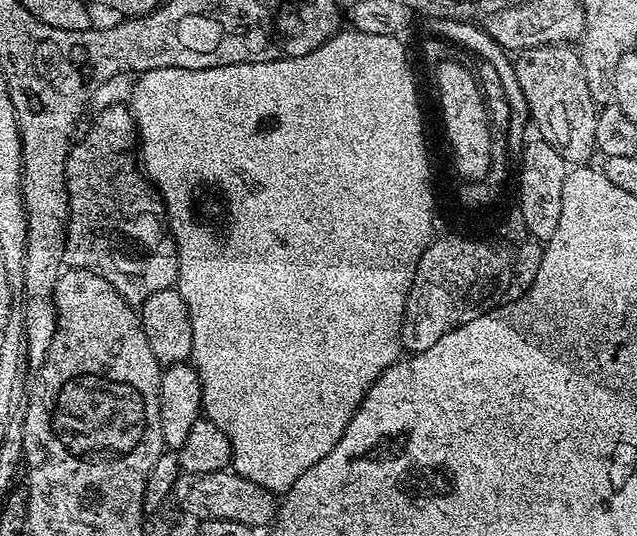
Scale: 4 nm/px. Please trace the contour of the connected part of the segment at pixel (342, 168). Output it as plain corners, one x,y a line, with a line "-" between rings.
349,28
349,29
346,29
346,30
345,30
345,31
344,31
344,32
338,32
338,33
337,33
337,35
335,35
335,37
334,37
334,38
328,38
328,39
327,39
327,40
326,40
326,42
325,42
325,43
323,43
323,44
322,44
322,45
321,45
321,46
320,46
320,47
319,47
319,48
315,48
315,52
307,52
307,56
299,56
299,57
298,57
298,58
284,58
284,59
283,59
283,60
271,60
271,61
270,61
270,62
252,62
252,63
251,63
251,64
231,64
231,65
230,65
230,66
220,66
220,67
219,67
219,68
207,68
207,69
206,69
206,70
192,70
192,69
191,69
191,68
159,68
159,69
158,69
158,70
152,70
152,71
151,71
151,72
147,72
147,73
146,73
146,74
142,74
142,75
140,75
140,77
138,77
138,78
137,78
137,79
136,79
136,81
137,81
137,87
135,87
135,88
134,88
134,90
133,90
133,102
132,102
132,101
131,101
131,109
132,109
132,112
133,112
133,120
134,120
134,122
136,122
136,124
137,124
137,137
138,137
138,139
139,139
139,166
140,166
140,169
141,169
141,170
142,170
142,171
143,171
143,173
144,173
144,175
145,175
145,177
146,177
146,178
148,178
148,179
149,179
149,181
150,181
150,182
152,182
152,183
153,183
153,185
154,185
154,187
155,187
155,189
156,189
156,191
157,191
157,193
158,193
158,194
160,194
160,196
161,196
161,201
162,201
162,202
164,202
164,204
165,204
165,220
166,220
166,223
167,223
167,225
168,225
168,228
169,228
169,233
170,233
170,234
172,234
172,236
173,236
173,239
174,239
174,240
175,240
175,244
176,244
176,245
177,245
177,259
178,259
178,260
179,260
179,268
178,268
178,269
177,269
177,280
176,280
176,283
175,283
175,288
176,288
176,290
178,290
178,292
180,292
180,293
181,293
181,295
182,295
182,296
183,296
183,300
184,300
184,301
185,301
185,303
186,303
186,304
187,304
187,308
188,308
188,309
189,309
189,315
190,315
190,316
191,316
191,336
192,336
192,337
193,337
193,339
192,339
192,340
191,340
191,365
192,365
192,367
193,367
193,368
194,368
194,370
196,370
196,372
197,372
197,374
198,374
198,378
199,378
199,384
200,384
200,385
201,385
201,386
202,386
202,404
201,404
201,408
202,408
202,411
203,411
203,414
204,414
204,417
206,417
206,418
208,418
208,419
209,419
209,421
211,421
211,422
213,422
213,423
214,423
214,424
215,424
215,428
223,428
223,436
227,436
227,440
228,440
228,441
229,441
229,443
230,443
230,444
231,444
231,448
232,448
232,449
233,449
233,461
232,461
232,463
231,463
231,470
232,470
232,471
233,471
233,472
234,472
234,473
236,473
236,474
238,474
238,475
239,475
239,476
241,476
241,477
245,477
245,478
246,478
246,479
247,479
247,480
249,480
249,481
253,481
253,482
254,482
254,483
255,483
255,484
257,484
257,485
261,485
261,486
262,486
262,487
263,487
263,489
265,489
265,490
270,490
270,491
272,491
272,492
284,492
284,491
286,491
286,490
288,490
288,489
289,489
289,487
290,487
290,486
293,486
293,485
294,485
294,484
295,484
295,480
299,480
299,476
303,476
303,472
307,472
307,468
311,468
311,464
319,464
319,460
323,460
323,456
327,456
327,452
331,452
331,448
335,448
335,444
339,444
339,440
340,440
340,439
341,439
341,437
342,437
342,436
343,436
343,432
344,432
344,431
345,431
345,429
346,429
346,428
347,428
347,424
348,424
348,423
349,423
349,421
350,421
350,420
351,420
351,416
355,416
355,412
356,412
356,411
357,411
357,406
358,406
358,405
359,405
359,404
360,404
360,402
362,402
362,401
363,401
363,399
365,399
365,393
367,393
367,391
368,391
368,390
369,390
369,389
370,389
370,388
371,388
371,384
372,384
372,383
373,383
373,381
374,381
374,380
376,380
376,378
377,378
377,377
378,377
378,376
380,376
380,374
382,374
382,372
384,372
384,371
385,371
385,370
386,370
386,368
387,368
387,367
389,367
389,366
390,366
390,365
391,365
391,364
395,364
395,363
396,363
396,362
398,362
398,361
399,361
399,359
400,359
400,358
401,358
401,357
402,357
402,354
403,354
403,347
402,347
402,344
401,344
401,318
402,318
402,317
403,317
403,315
405,315
405,305
406,305
406,304
407,304
407,296
408,296
408,295
409,295
409,287
408,287
408,286
407,286
407,275
409,275
409,274
413,274
413,261
415,261
415,252
419,252
419,251
420,251
420,250
421,250
421,246
422,246
422,244
423,244
423,236
428,236
428,235
429,235
429,205
430,205
430,201
429,201
429,197
430,197
430,193
428,193
428,192
426,192
426,190
425,190
425,177
424,177
424,176
423,176
423,164
422,164
422,153
421,153
421,151
420,151
420,145
419,145
419,144
418,144
418,143
417,143
417,136
418,136
418,135
419,135
419,133
420,133
420,123
419,123
419,122
416,122
416,120
415,120
415,112
416,112
416,110
417,110
417,109
418,109
418,108
417,108
417,105
416,105
416,101
415,101
415,99
414,99
414,92
413,92
413,89
412,89
412,86
413,86
413,82
412,82
412,81
411,81
411,76
410,76
410,75
409,75
409,70
406,70
406,65
405,65
405,57
402,57
402,56
401,56
401,55
400,55
400,52
399,52
399,48
397,48
397,47
396,47
396,46
395,46
395,43
394,43
394,41
393,41
393,39
374,39
374,38
373,38
373,36
372,36
372,35
371,35
371,34
368,34
368,33
367,33
367,32
359,32
359,31
358,31
358,30
355,30
355,29
352,29
352,28

